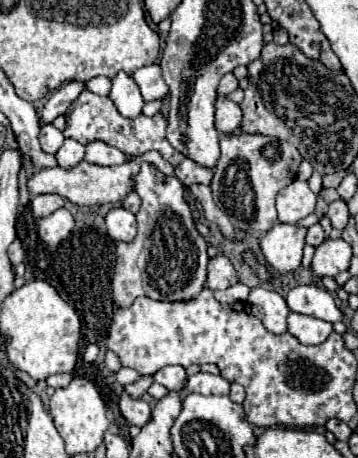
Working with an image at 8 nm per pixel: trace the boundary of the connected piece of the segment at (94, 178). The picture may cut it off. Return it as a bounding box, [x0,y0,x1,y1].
[28,150,174,206]

